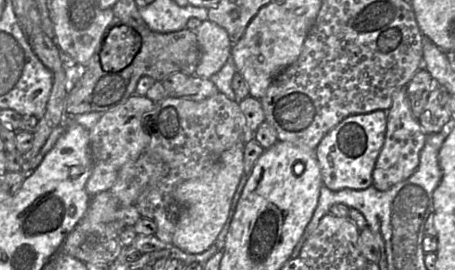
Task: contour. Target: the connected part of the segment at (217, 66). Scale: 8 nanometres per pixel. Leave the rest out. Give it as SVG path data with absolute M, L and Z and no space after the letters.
M208 19L202 21L196 35L200 46L200 59L195 75L209 79L225 65L233 44L227 31Z

